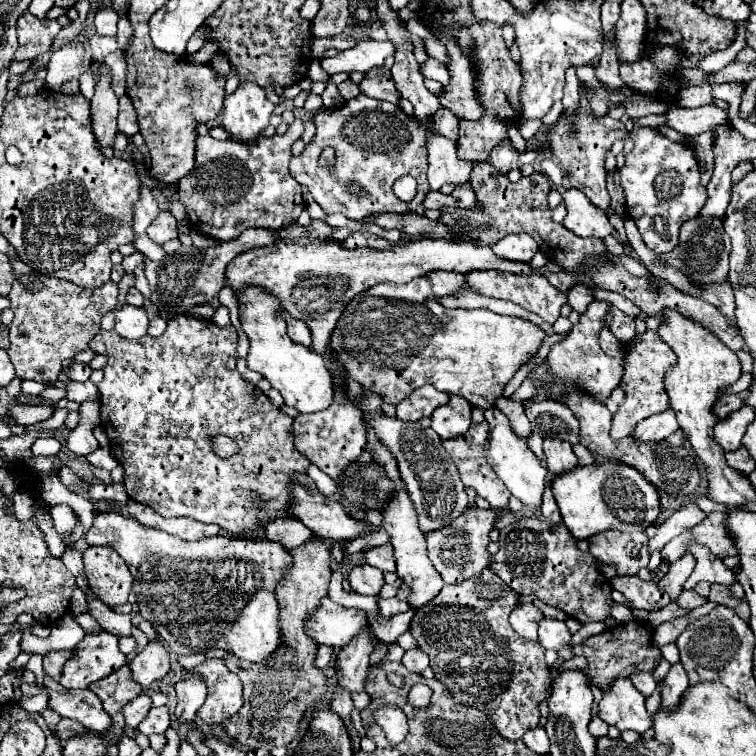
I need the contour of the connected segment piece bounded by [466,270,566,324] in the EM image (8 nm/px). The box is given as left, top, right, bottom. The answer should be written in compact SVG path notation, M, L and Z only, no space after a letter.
M476 270L466 274L468 278L468 288L476 290L482 296L488 298L502 298L502 300L510 300L538 316L542 316L546 322L554 324L556 318L560 316L560 308L566 304L566 294L560 292L558 288L554 288L552 284L548 284L548 280L540 274L508 274L508 272L496 272L496 270Z

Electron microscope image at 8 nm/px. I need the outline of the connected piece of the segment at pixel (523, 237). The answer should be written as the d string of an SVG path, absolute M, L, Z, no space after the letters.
M512 234L502 238L492 246L492 252L504 260L514 260L514 262L530 262L534 254L538 252L536 240L532 240L528 234Z

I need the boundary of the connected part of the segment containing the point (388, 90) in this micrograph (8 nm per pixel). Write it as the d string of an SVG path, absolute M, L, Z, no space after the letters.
M372 68L366 72L366 78L360 82L360 90L376 100L386 100L392 104L400 104L400 92L396 90L396 84L392 80L392 74L388 68Z

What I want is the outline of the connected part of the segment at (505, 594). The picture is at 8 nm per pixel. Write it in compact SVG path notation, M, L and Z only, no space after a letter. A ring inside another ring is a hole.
M484 568L484 570L482 570L482 574L480 574L480 576L476 576L476 578L464 580L464 582L460 582L460 584L446 584L446 586L438 592L438 596L434 596L434 598L432 598L432 602L426 602L424 606L420 606L420 608L416 610L416 614L414 614L412 622L410 622L410 634L416 638L418 648L422 648L422 650L430 656L430 668L434 670L434 678L436 678L438 682L442 682L442 684L448 688L448 692L452 694L452 698L454 698L456 702L466 704L466 706L472 706L472 708L478 708L478 710L486 712L486 716L490 718L490 722L494 724L494 728L498 730L498 734L500 734L502 738L510 740L510 742L520 740L520 738L524 736L524 732L526 732L526 730L532 730L532 728L536 728L536 726L538 726L538 720L540 720L538 704L550 696L548 664L546 664L546 660L544 660L544 646L542 646L540 642L530 642L530 640L520 638L520 636L518 636L518 634L516 634L510 626L508 626L508 614L510 614L510 610L514 610L518 604L520 604L520 602L518 602L518 594L516 594L516 592L512 592L512 590L510 590L510 586L506 586L506 584L504 584L504 582L502 582L502 580L500 580L494 572L490 572L490 568ZM498 654L500 654L500 658L504 660L504 664L498 664Z

